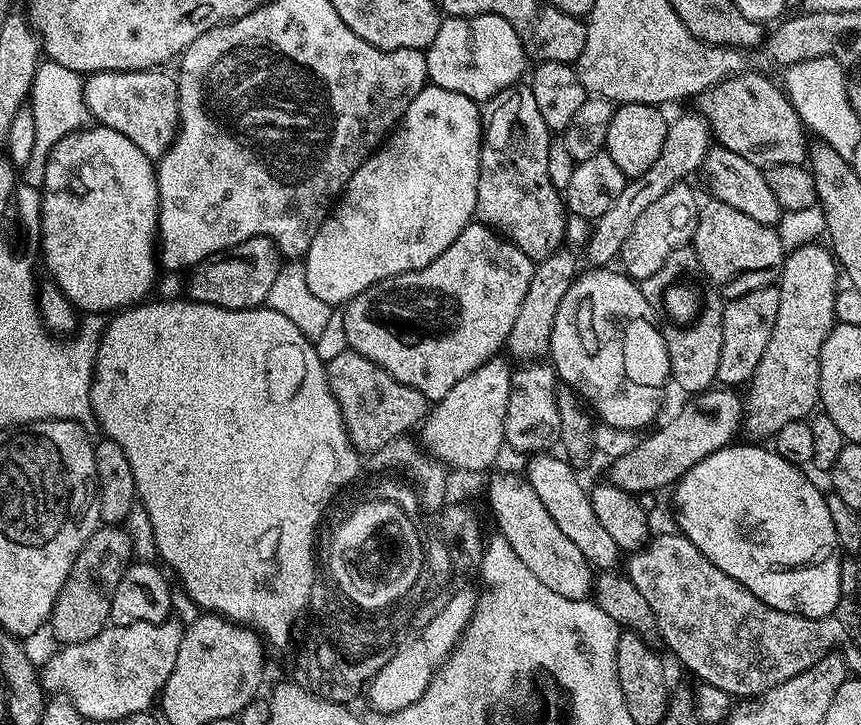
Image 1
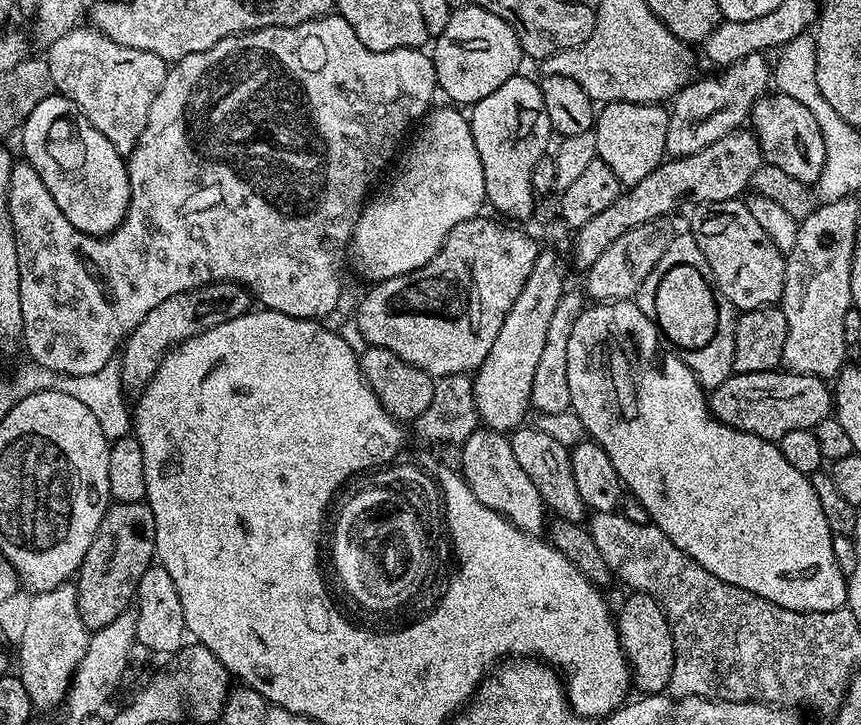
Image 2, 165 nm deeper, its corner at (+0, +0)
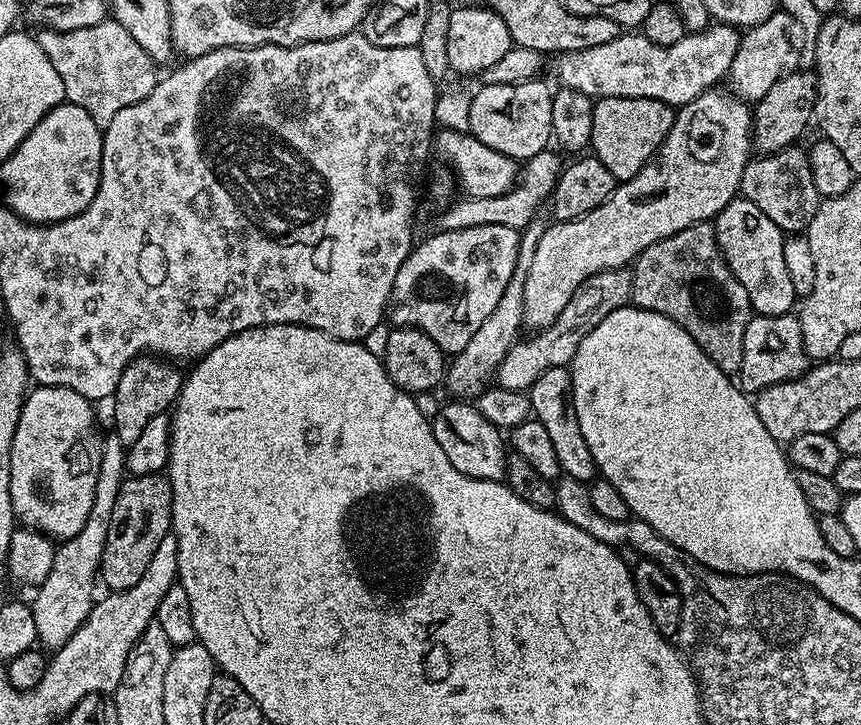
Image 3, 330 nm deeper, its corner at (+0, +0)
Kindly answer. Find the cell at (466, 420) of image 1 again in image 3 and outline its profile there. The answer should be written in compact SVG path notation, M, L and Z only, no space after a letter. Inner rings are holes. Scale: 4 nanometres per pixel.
M720 90L704 92L688 104L679 105L674 122L670 126L670 134L666 134L662 146L656 151L651 162L646 166L642 166L642 170L638 174L634 174L634 178L617 183L616 189L612 191L610 198L606 198L606 202L602 202L602 206L594 206L594 210L590 210L590 214L582 214L582 218L556 220L545 227L542 238L538 238L538 250L534 250L534 262L530 262L530 270L526 274L523 322L525 329L532 328L531 330L539 330L541 328L549 328L558 318L558 314L562 314L562 310L566 310L566 302L570 302L570 298L574 298L578 286L582 282L586 282L586 278L590 278L594 274L605 272L611 268L622 268L631 265L640 253L645 252L650 246L654 246L654 242L662 242L662 238L670 238L674 234L678 234L695 224L715 221L716 215L730 201L737 199L740 183L742 182L742 170L746 170L748 161L754 152L752 146L752 108L731 91L718 91Z

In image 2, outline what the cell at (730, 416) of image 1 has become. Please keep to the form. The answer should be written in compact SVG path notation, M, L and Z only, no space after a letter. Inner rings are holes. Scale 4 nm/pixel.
M736 372L722 386L711 389L713 417L731 428L754 434L763 440L779 442L790 430L815 430L818 422L834 412L834 392L827 379L803 376L797 372Z

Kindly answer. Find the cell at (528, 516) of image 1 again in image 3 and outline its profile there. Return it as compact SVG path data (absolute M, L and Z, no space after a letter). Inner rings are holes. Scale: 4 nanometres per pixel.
M452 402L456 404L444 404L436 412L436 417L431 417L430 423L434 438L438 438L438 446L450 458L450 466L469 478L479 480L504 480L504 471L510 452L506 447L506 440L502 437L501 429L495 428L477 410L472 402Z

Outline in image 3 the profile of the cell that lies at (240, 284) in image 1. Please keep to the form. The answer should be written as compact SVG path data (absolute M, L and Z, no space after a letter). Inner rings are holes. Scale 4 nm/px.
M145 354L131 360L122 370L122 378L118 378L116 392L110 397L112 404L112 424L114 435L125 446L133 444L141 436L142 429L150 422L150 418L163 416L176 403L180 395L182 372L167 359L155 354Z

